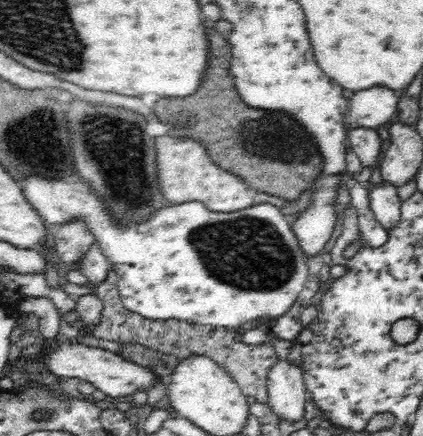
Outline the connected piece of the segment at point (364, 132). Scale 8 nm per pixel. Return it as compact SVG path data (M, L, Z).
M360 125L347 127L348 146L364 161L364 166L376 166L381 139L376 129Z

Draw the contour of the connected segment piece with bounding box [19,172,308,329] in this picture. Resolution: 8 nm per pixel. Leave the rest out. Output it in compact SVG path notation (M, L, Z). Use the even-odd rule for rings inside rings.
M30 172L19 187L28 204L45 223L60 224L78 215L88 219L96 240L120 276L117 288L122 305L141 318L150 321L182 319L238 329L245 322L258 320L258 317L271 320L282 316L305 288L308 276L305 257L292 225L277 206L258 204L236 212L221 213L208 209L203 202L174 203L156 214L152 222L120 229L111 224L100 202L82 184L68 184L62 178L48 178Z

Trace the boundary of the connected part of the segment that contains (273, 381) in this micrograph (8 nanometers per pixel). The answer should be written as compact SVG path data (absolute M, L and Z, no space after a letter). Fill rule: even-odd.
M278 357L278 360L267 370L267 387L270 393L270 403L274 406L272 411L276 415L288 420L298 420L303 417L309 397L304 380L304 367L300 367L300 364L293 363L288 358Z

